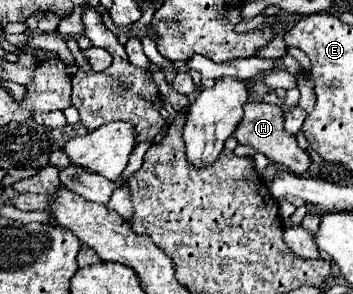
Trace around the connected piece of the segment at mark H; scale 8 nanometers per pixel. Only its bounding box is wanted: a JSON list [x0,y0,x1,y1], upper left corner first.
[234,101,310,175]

